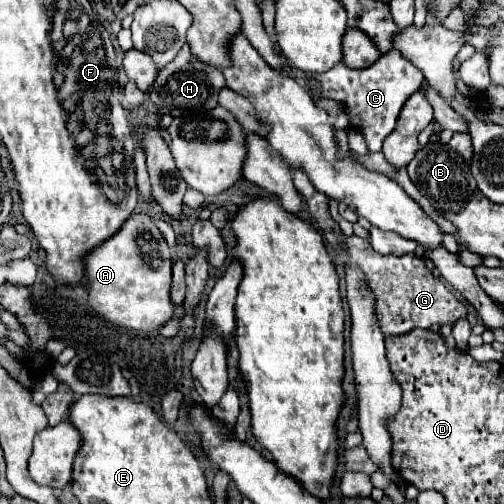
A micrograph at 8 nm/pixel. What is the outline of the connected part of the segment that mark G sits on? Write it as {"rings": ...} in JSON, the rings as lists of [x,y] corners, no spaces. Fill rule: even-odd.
{"rings":[[[295,172],[293,182],[305,200],[309,214],[315,218],[315,222],[323,230],[331,250],[337,254],[339,262],[351,260],[361,268],[361,272],[365,276],[365,284],[375,298],[375,314],[377,314],[377,322],[379,322],[379,328],[383,334],[403,334],[413,328],[433,328],[433,326],[443,326],[443,324],[453,326],[457,320],[467,318],[465,304],[459,302],[441,280],[433,278],[433,274],[427,270],[427,266],[423,264],[423,260],[419,256],[415,256],[415,254],[401,256],[401,258],[399,256],[379,256],[377,252],[373,252],[369,240],[365,240],[357,234],[345,236],[341,232],[339,224],[329,214],[329,198],[323,196],[321,192],[315,192],[315,188],[311,186],[311,182],[307,180],[307,176],[303,172]]]}

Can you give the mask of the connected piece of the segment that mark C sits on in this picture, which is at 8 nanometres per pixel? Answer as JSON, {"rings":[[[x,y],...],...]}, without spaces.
{"rings":[[[389,50],[373,66],[363,70],[337,64],[335,68],[331,68],[331,72],[307,74],[307,78],[315,78],[321,84],[323,98],[333,98],[347,106],[345,110],[351,116],[351,126],[365,136],[369,152],[381,150],[383,140],[395,130],[403,104],[411,94],[421,90],[425,80],[423,72],[419,72],[419,68],[415,68],[407,58],[403,58],[399,50]]]}

